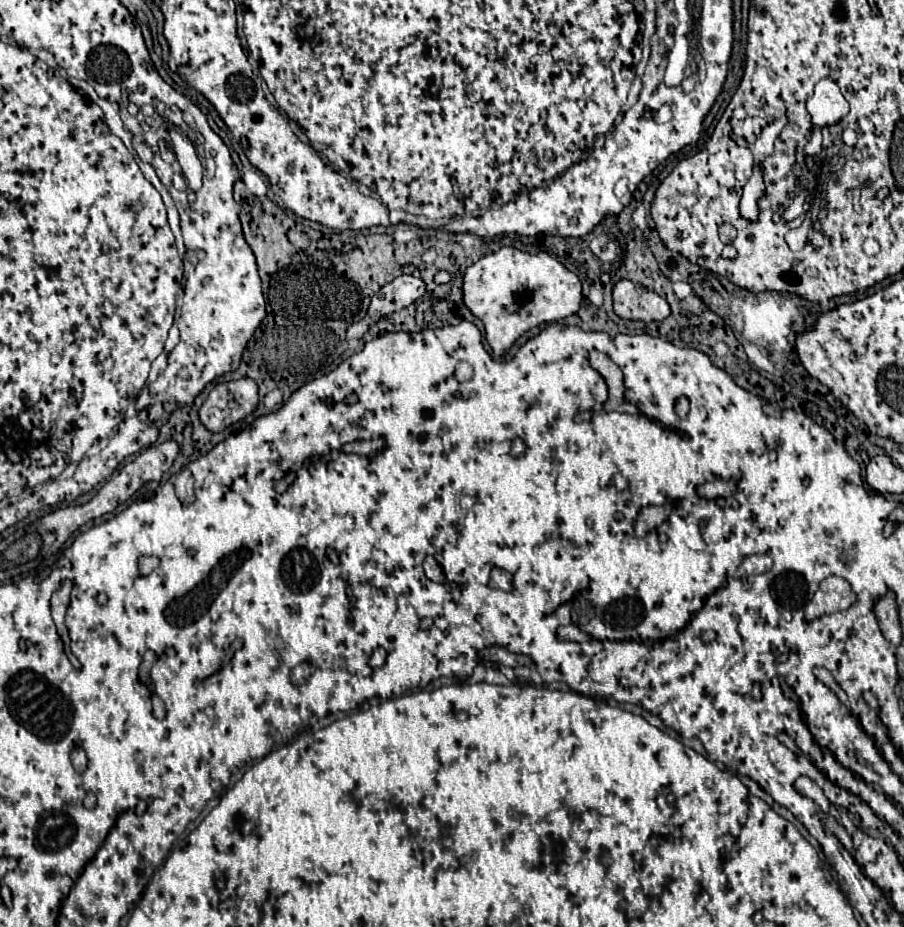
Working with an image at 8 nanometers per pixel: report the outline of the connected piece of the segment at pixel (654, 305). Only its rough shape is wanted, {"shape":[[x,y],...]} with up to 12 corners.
{"shape":[[630,279],[612,289],[622,319],[662,321],[670,305]]}

